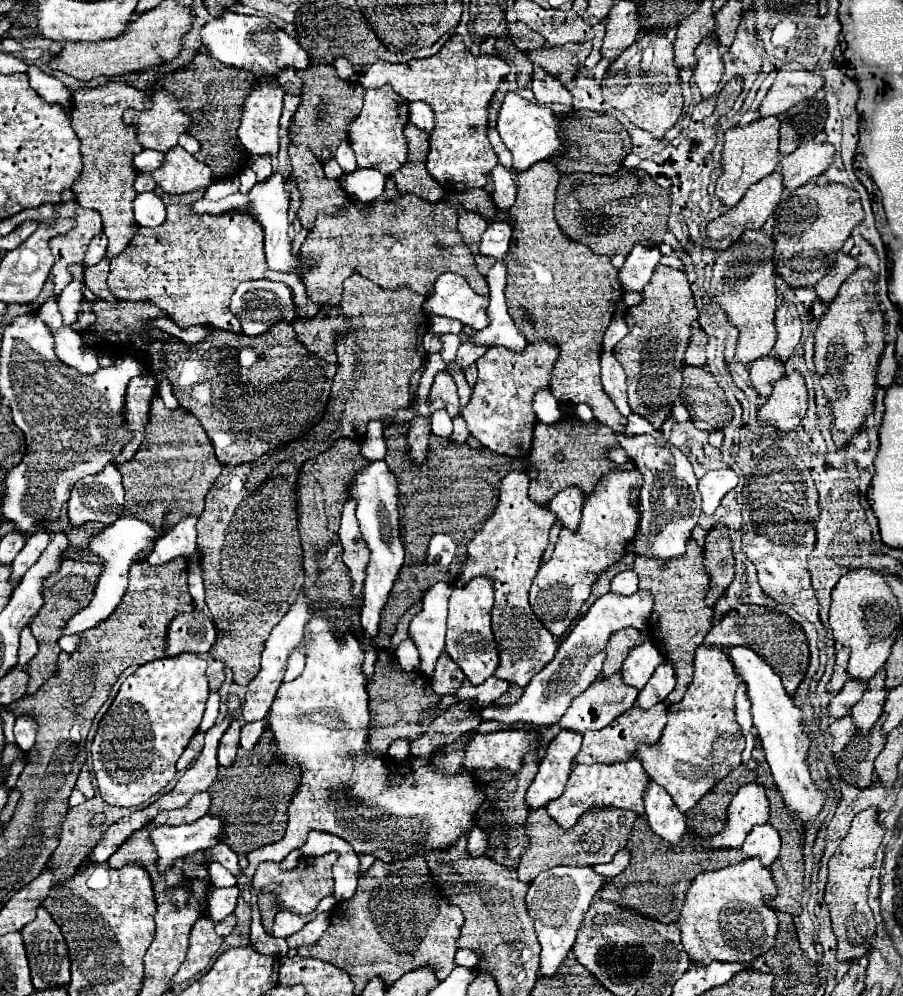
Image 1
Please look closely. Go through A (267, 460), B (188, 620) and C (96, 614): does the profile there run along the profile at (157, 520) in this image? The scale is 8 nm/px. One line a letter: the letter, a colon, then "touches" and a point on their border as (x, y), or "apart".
A: touches (209, 492)
B: apart
C: touches (145, 521)

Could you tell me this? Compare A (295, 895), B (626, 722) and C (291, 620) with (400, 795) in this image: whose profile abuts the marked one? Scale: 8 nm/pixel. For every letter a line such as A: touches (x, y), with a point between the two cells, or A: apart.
A: touches (259, 864)
B: touches (611, 722)
C: touches (273, 700)

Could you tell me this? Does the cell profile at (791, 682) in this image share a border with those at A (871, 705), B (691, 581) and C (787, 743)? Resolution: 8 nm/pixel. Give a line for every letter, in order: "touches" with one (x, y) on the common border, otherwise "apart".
A: apart
B: touches (707, 632)
C: touches (766, 664)

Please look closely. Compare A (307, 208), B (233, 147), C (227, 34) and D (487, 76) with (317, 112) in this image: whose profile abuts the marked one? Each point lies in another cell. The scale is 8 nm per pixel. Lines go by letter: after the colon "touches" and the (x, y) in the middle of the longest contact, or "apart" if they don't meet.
A: touches (309, 149)
B: apart
C: touches (304, 69)
D: touches (360, 83)

